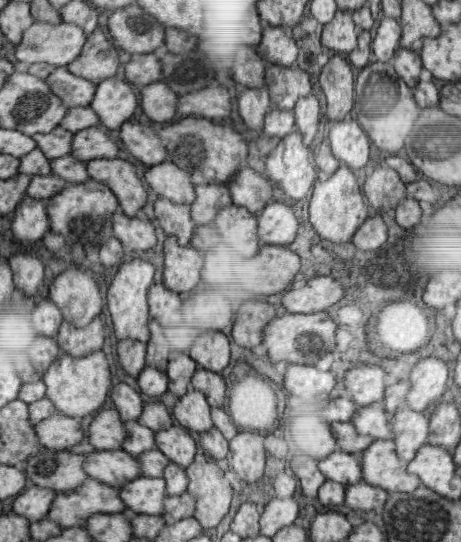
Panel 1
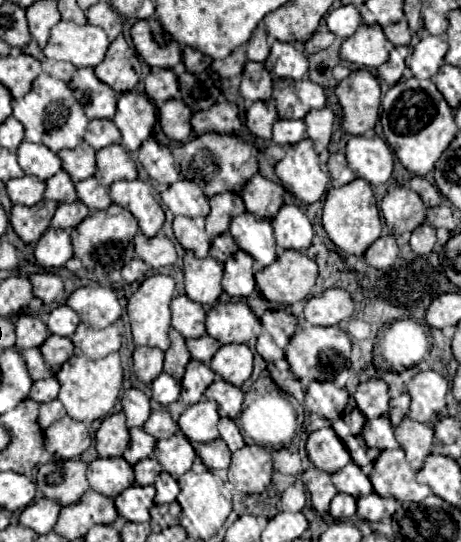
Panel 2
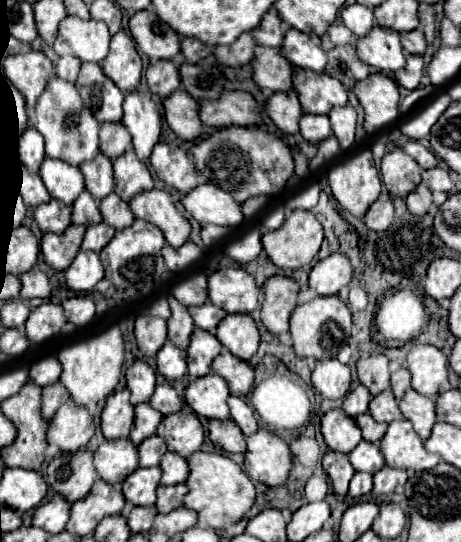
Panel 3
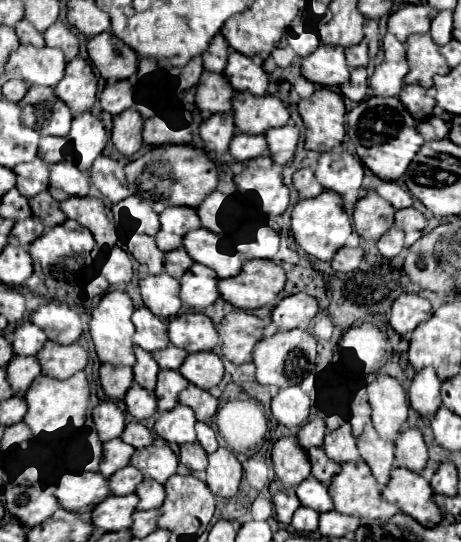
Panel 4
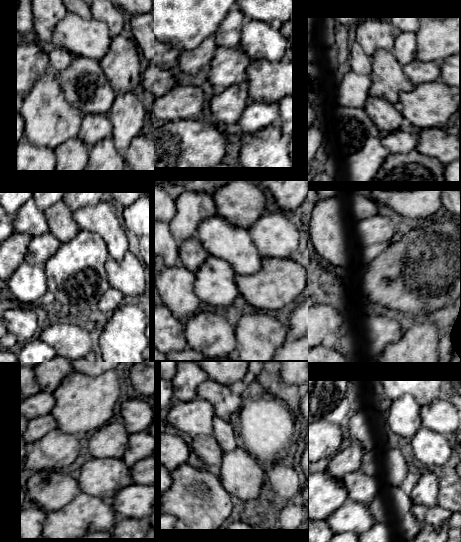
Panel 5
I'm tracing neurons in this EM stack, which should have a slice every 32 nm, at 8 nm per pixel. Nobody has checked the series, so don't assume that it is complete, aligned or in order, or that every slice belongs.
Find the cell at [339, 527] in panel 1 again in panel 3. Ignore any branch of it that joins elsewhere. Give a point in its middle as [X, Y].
[356, 521]

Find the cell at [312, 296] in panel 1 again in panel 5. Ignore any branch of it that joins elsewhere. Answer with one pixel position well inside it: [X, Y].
[310, 328]

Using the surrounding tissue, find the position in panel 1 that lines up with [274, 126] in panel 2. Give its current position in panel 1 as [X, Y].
[265, 116]

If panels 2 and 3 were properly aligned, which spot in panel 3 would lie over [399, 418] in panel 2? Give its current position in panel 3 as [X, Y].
[402, 390]

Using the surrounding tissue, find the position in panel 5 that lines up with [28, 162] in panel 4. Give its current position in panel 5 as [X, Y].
[70, 141]

